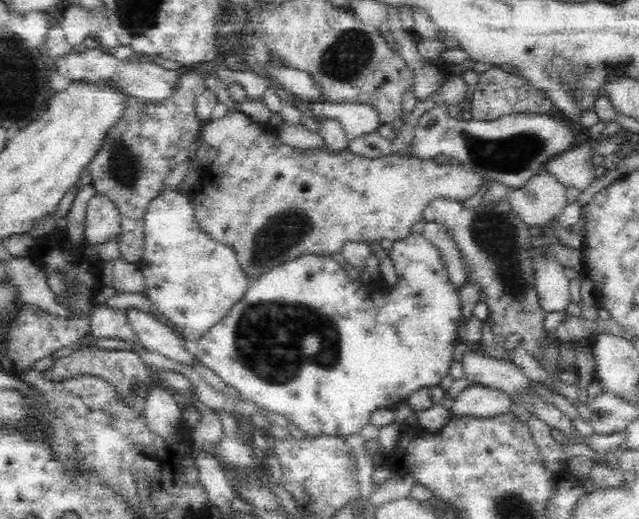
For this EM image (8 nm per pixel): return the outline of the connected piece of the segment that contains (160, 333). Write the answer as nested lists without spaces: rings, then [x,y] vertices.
[[[127,306],[120,310],[120,313],[125,324],[131,328],[131,331],[149,351],[179,362],[191,363],[193,354],[187,352],[186,346],[179,340],[179,337],[159,319],[135,306]]]

